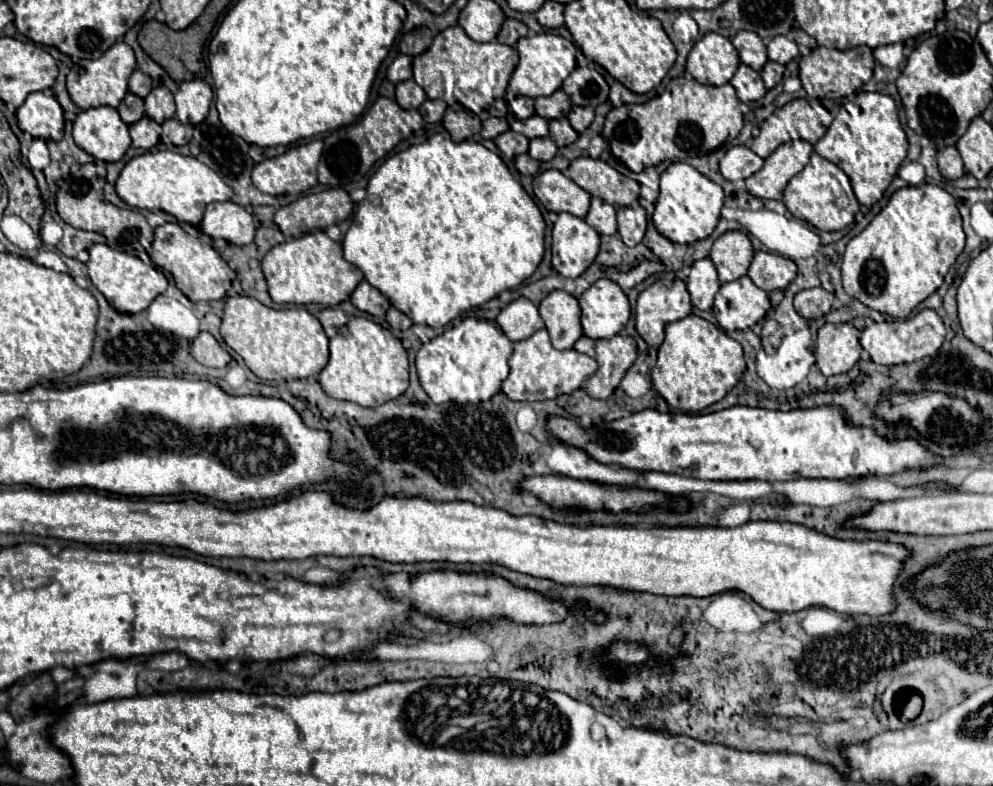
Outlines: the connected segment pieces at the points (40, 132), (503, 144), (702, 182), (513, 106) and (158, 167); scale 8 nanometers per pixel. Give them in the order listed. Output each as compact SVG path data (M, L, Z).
M38 91L30 93L16 111L18 127L32 137L60 141L64 135L64 111L54 95Z
M504 131L500 137L494 139L494 143L506 159L514 159L516 155L522 155L528 151L528 137L514 131Z
M672 163L660 175L660 195L656 201L656 211L652 215L654 227L660 235L668 237L674 243L694 243L706 239L718 225L720 209L724 203L722 187L698 173L688 163Z
M516 97L514 101L509 102L509 107L518 119L526 119L534 113L534 101L530 97Z
M174 151L142 153L132 157L116 179L116 193L130 207L148 211L160 209L194 227L200 225L208 203L228 201L232 197L232 189L210 167L194 157L184 157Z

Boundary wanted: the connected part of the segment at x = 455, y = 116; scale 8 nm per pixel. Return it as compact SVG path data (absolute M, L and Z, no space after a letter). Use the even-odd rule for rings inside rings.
M452 105L446 109L444 119L442 119L446 131L450 133L452 141L466 141L472 139L474 135L480 133L480 119L478 115L470 113L468 109L464 109L462 105Z

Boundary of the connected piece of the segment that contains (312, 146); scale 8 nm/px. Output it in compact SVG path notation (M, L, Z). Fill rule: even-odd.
M312 139L304 145L290 147L286 153L274 157L274 159L264 159L258 165L254 165L252 171L252 183L268 195L301 195L304 191L312 189L318 179L316 179L316 165L322 155L322 139Z

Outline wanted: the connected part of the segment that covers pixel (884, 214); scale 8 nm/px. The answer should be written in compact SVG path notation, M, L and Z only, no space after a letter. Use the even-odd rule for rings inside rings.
M928 183L918 187L902 187L894 191L888 205L870 221L870 225L846 245L842 259L842 285L850 297L862 301L866 307L892 315L896 319L904 319L918 303L930 297L944 283L944 275L956 263L962 249L962 217L958 213L954 197L942 187Z

